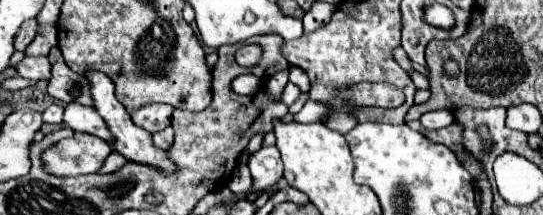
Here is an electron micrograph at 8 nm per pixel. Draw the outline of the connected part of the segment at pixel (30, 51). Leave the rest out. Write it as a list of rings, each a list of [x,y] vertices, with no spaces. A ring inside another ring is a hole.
[[[40,25],[38,27],[38,35],[34,37],[34,41],[28,45],[26,55],[48,55],[48,51],[52,47],[56,47],[56,39],[58,39],[58,31],[52,25]]]

